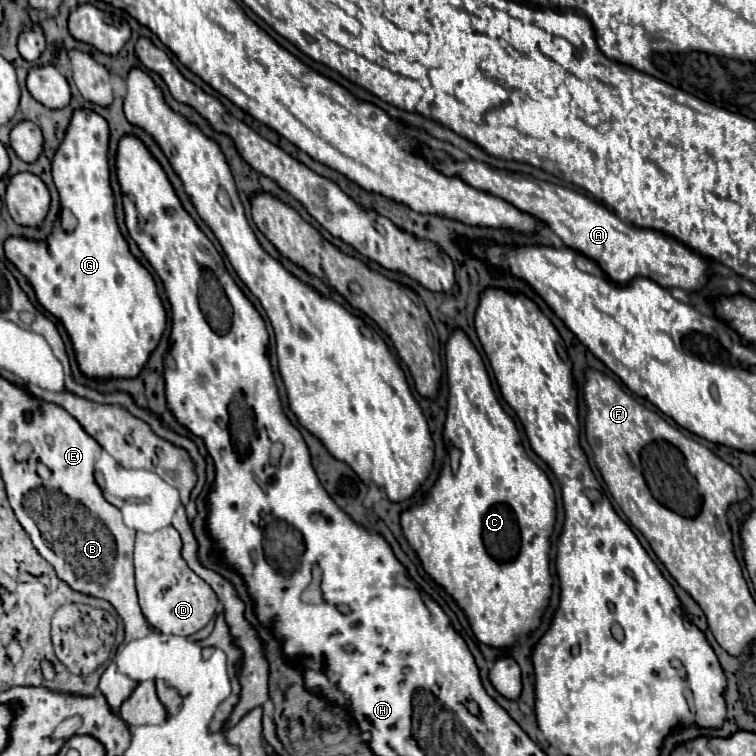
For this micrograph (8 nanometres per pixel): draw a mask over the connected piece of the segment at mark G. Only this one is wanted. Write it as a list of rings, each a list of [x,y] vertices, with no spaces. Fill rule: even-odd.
[[[80,108],[80,110],[74,110],[72,112],[72,118],[70,118],[70,124],[66,128],[66,134],[64,134],[64,140],[60,142],[54,158],[52,158],[52,176],[54,176],[54,184],[58,186],[58,192],[60,192],[60,198],[62,198],[62,206],[64,208],[70,208],[74,212],[74,216],[78,218],[78,224],[76,228],[70,232],[70,236],[48,236],[46,240],[42,242],[36,242],[36,240],[28,240],[28,238],[8,238],[6,244],[4,244],[4,250],[6,250],[6,258],[28,278],[28,282],[34,286],[36,290],[36,298],[38,302],[48,310],[52,312],[56,318],[62,320],[70,340],[72,340],[72,346],[76,350],[76,360],[78,360],[78,366],[80,370],[86,374],[86,376],[92,376],[92,378],[132,378],[132,376],[138,376],[138,372],[144,368],[150,352],[156,348],[164,328],[166,328],[166,312],[164,312],[164,306],[162,306],[162,300],[158,296],[158,290],[156,290],[156,284],[154,284],[154,278],[152,274],[132,256],[132,252],[128,250],[128,244],[124,240],[124,236],[120,234],[120,228],[116,224],[116,212],[114,212],[114,196],[112,196],[112,188],[110,188],[110,164],[108,164],[108,124],[106,120],[96,114],[94,110],[88,110],[88,108]]]

